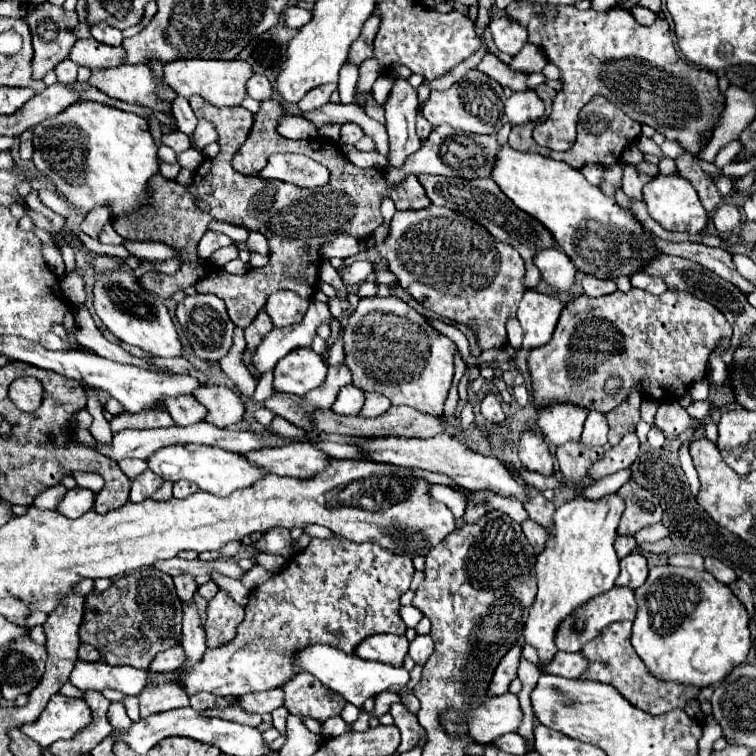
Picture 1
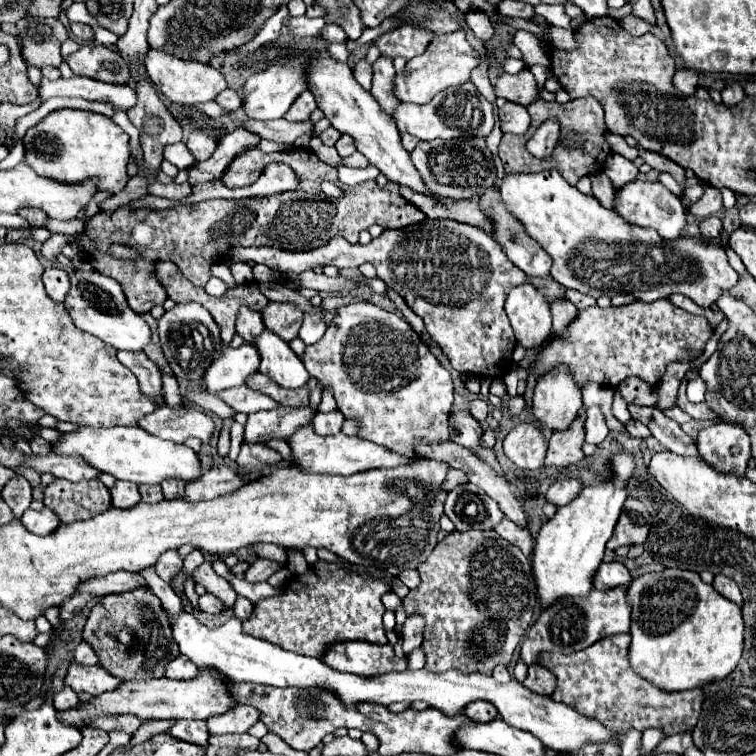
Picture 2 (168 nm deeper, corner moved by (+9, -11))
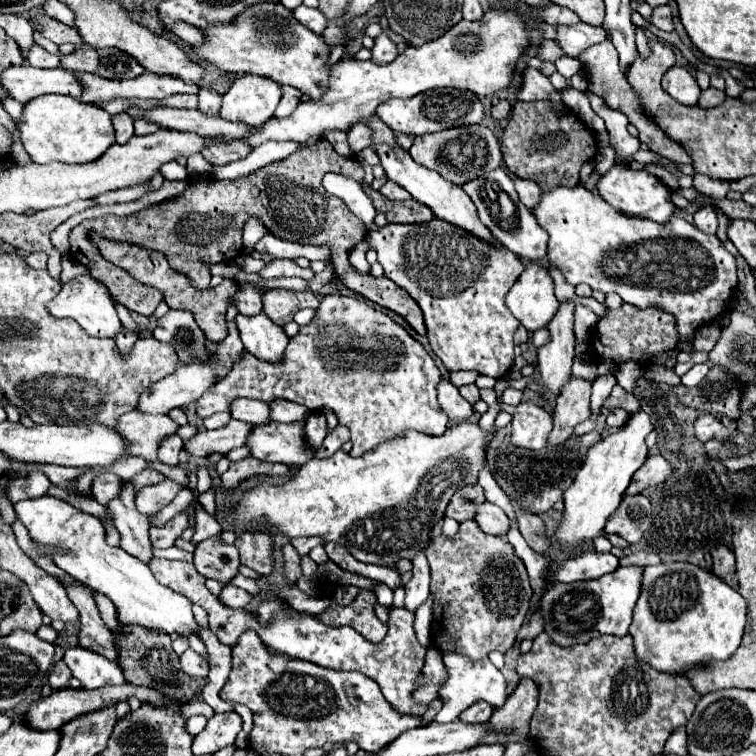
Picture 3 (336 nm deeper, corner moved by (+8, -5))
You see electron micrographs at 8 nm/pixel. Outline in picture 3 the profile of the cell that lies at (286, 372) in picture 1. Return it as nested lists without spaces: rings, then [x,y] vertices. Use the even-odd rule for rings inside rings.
[[[242,313],[236,315],[236,327],[240,331],[240,339],[244,349],[262,357],[264,361],[280,361],[284,349],[288,345],[288,335],[282,327],[274,325],[266,313],[258,313],[254,317],[246,317]]]

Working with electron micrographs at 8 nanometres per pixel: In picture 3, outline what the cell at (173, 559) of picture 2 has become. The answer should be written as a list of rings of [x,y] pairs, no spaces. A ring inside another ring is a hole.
[[[176,513],[164,527],[150,529],[150,543],[154,547],[172,547],[174,539],[188,527],[188,517],[184,513]]]

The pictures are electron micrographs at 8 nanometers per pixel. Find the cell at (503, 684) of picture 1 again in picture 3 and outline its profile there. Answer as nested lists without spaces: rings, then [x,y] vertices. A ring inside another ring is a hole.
[[[478,701],[472,707],[468,707],[466,713],[462,713],[460,721],[466,721],[470,725],[474,725],[474,723],[488,723],[488,719],[492,717],[492,711],[494,709],[486,701]]]

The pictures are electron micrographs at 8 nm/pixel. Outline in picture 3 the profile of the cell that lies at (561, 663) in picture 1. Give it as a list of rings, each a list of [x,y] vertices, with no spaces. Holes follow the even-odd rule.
[[[522,679],[516,691],[506,699],[506,705],[502,705],[502,709],[494,709],[488,723],[494,725],[494,729],[510,729],[510,725],[514,725],[516,733],[514,737],[510,737],[508,743],[520,743],[528,737],[528,725],[536,709],[536,703],[538,687],[532,679]]]

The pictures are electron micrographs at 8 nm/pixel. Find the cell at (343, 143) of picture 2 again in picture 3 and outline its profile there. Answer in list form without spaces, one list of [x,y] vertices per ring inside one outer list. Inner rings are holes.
[[[358,123],[354,125],[354,129],[348,131],[348,143],[354,153],[360,153],[362,149],[366,149],[370,145],[370,137],[372,137],[372,129],[366,123]]]

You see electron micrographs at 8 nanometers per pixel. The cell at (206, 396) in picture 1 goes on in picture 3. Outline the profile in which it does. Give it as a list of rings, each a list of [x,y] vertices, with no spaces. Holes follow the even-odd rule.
[[[138,411],[124,413],[116,425],[118,433],[126,437],[128,441],[134,441],[134,455],[144,457],[150,461],[154,469],[164,473],[168,479],[174,479],[178,483],[184,483],[184,471],[174,471],[166,465],[158,463],[158,445],[164,437],[178,431],[178,425],[168,415],[146,415]]]

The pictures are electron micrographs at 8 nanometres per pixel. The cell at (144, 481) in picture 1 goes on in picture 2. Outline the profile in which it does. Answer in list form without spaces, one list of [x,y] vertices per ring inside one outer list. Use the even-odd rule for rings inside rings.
[[[117,481],[117,485],[111,489],[111,497],[113,497],[113,507],[119,507],[119,509],[135,507],[141,501],[139,485]]]

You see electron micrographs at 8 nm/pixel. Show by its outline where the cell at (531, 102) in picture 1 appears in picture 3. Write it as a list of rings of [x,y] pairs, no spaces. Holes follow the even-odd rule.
[[[500,99],[494,107],[492,107],[492,117],[496,119],[496,121],[502,121],[502,119],[506,119],[508,115],[510,115],[510,103],[506,101],[506,99]]]

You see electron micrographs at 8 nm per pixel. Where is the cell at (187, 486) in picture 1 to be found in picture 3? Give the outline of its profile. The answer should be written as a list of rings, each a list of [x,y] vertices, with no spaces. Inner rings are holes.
[[[178,435],[166,437],[166,441],[162,441],[162,447],[158,451],[158,459],[166,465],[178,465],[180,449],[182,449],[182,439]]]

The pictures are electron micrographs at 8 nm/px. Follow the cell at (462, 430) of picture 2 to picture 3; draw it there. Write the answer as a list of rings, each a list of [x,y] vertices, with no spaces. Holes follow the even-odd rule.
[[[442,377],[442,381],[438,383],[438,403],[446,411],[446,415],[450,417],[452,423],[466,421],[474,413],[472,405],[460,397],[458,389],[450,383],[448,377]]]

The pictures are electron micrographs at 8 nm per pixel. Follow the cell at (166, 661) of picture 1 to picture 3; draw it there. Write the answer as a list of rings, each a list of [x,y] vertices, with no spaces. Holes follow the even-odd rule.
[[[188,649],[180,657],[180,665],[182,665],[182,671],[192,677],[208,677],[208,663],[192,649]]]

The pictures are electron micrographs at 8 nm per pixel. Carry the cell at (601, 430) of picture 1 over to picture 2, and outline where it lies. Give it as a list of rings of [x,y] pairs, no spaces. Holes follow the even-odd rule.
[[[589,407],[589,409],[587,409],[585,433],[587,433],[587,435],[585,435],[585,441],[587,441],[587,443],[595,443],[595,445],[599,445],[599,443],[607,437],[609,429],[607,429],[607,425],[605,425],[605,419],[603,419],[603,413],[601,413],[599,407]]]

